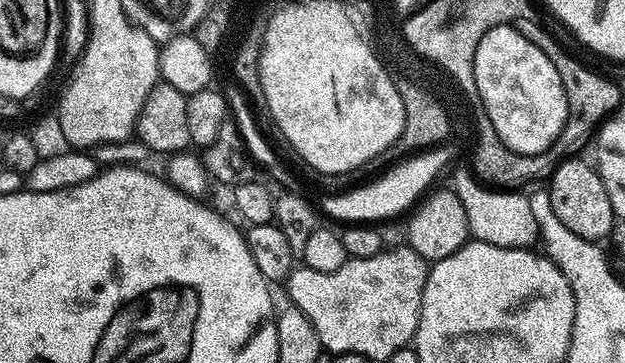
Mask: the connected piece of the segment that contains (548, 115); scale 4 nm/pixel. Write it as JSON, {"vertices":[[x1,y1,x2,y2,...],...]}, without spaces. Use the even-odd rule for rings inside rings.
{"vertices":[[514,25,493,27,481,37,473,60,477,88,497,136,512,155,540,154,555,143,567,119,567,97,557,68]]}

